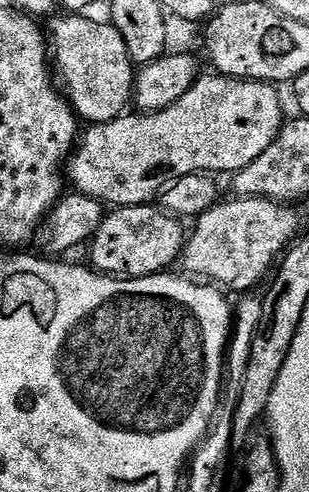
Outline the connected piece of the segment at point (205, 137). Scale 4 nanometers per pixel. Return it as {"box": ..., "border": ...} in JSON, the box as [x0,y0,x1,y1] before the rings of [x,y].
{"box":[67,75,285,207],"border":[[[212,75],[213,77],[202,76],[197,80],[189,91],[174,105],[168,106],[157,112],[146,112],[139,117],[131,117],[132,115],[124,115],[115,119],[113,122],[107,122],[105,125],[90,124],[87,131],[83,133],[79,144],[76,146],[75,152],[72,154],[71,160],[67,165],[67,177],[77,184],[75,187],[78,194],[85,194],[88,197],[93,197],[95,200],[102,203],[108,203],[113,207],[124,207],[126,205],[148,205],[156,202],[162,196],[168,187],[176,184],[181,177],[191,176],[193,174],[218,175],[217,173],[232,173],[237,175],[243,169],[248,167],[255,159],[259,159],[261,155],[269,147],[273,141],[281,133],[283,126],[283,118],[285,109],[281,106],[281,93],[276,84],[268,81],[242,81],[240,77],[222,77],[220,75]]]}

